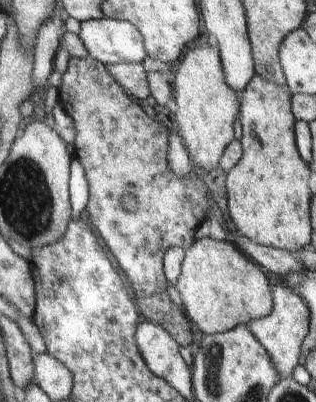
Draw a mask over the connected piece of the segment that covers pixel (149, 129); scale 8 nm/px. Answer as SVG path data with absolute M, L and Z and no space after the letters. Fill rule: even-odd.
M91 55L77 59L69 57L67 69L61 77L61 87L59 87L59 105L63 111L71 117L73 127L77 131L75 135L75 155L85 171L87 183L89 183L89 201L87 201L87 217L93 223L97 235L103 239L105 247L111 251L115 257L119 269L125 273L129 287L133 291L135 303L139 313L147 319L147 323L153 323L157 327L163 327L171 339L179 347L187 347L193 343L189 323L185 321L183 311L167 297L167 279L163 273L163 255L165 251L179 247L179 249L189 249L195 243L195 229L207 219L209 205L205 195L207 187L203 181L199 181L193 173L191 179L181 181L177 179L167 163L165 163L165 149L167 149L167 135L169 129L163 123L151 121L139 105L127 95L127 91L111 77L111 73L105 69L103 63L95 61ZM123 195L131 195L137 203L135 211L127 211L121 203Z

